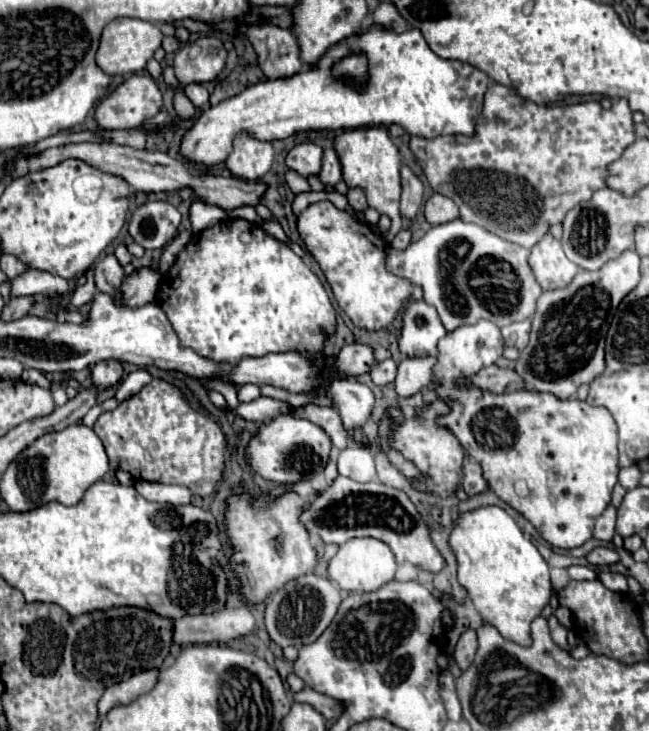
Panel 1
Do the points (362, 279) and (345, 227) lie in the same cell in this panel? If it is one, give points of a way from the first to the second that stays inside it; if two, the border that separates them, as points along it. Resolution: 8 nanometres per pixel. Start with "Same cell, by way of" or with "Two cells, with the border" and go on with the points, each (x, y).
Same cell, by way of (361, 260)

